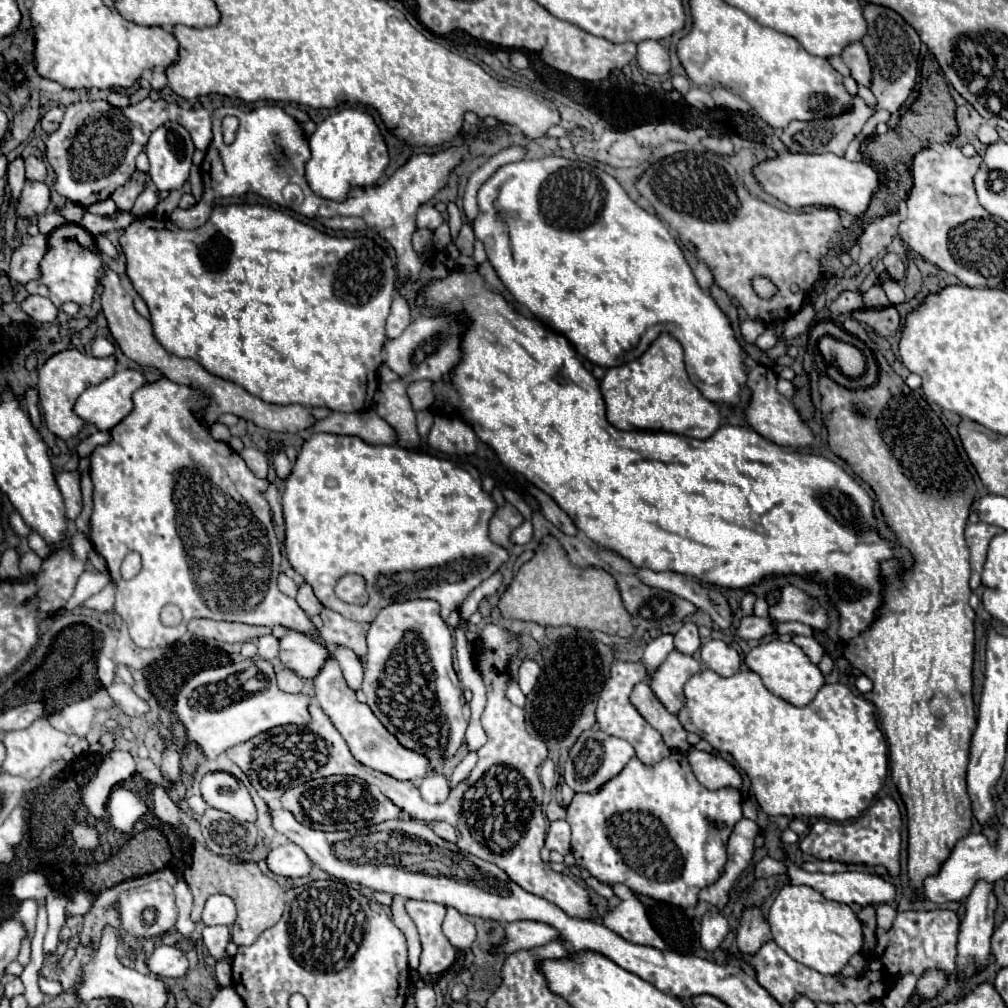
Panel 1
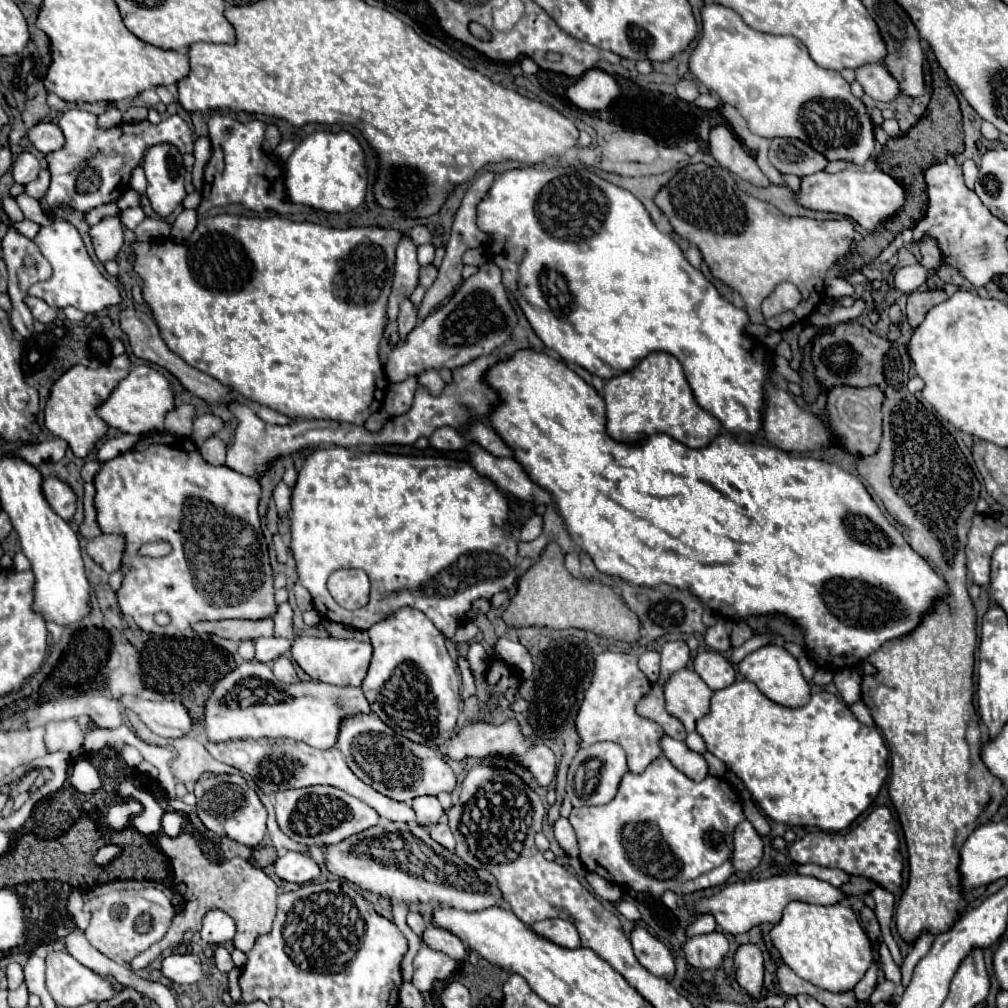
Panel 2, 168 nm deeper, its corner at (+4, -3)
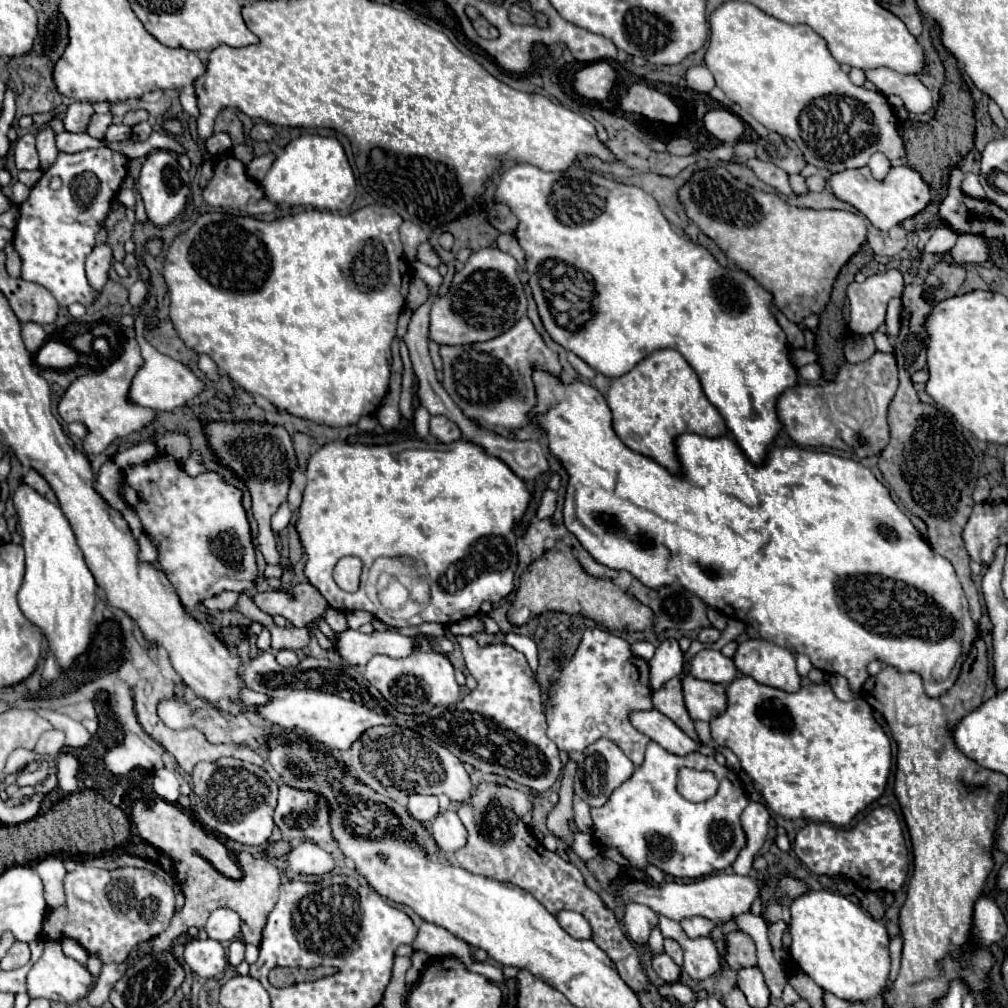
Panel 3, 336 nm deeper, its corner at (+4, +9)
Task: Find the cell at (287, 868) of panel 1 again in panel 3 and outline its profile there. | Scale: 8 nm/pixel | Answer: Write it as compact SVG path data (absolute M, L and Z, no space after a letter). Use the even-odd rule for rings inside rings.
M304 841L290 851L288 863L290 869L300 875L326 875L334 869L330 853L326 853L322 847L310 841Z

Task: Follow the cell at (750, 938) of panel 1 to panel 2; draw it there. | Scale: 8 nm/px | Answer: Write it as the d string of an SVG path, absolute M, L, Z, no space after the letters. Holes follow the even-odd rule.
M744 943L734 953L734 969L738 983L750 993L758 995L764 979L764 965L762 965L762 949L754 943Z

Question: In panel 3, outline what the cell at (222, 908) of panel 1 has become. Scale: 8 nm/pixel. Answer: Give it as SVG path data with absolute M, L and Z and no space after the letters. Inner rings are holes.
M216 909L210 915L204 931L210 939L222 941L222 943L232 941L240 935L240 917L232 909Z

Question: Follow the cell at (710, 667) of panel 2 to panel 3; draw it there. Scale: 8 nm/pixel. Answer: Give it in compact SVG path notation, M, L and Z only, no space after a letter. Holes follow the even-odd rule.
M702 649L694 659L692 659L692 669L690 675L702 681L710 683L720 683L728 685L736 679L738 671L732 663L732 659L724 657L720 651L714 649Z

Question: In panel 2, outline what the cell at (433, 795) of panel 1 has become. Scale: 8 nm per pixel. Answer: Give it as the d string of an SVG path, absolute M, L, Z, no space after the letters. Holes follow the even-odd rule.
M434 795L414 797L412 799L412 807L416 811L416 817L418 817L418 823L420 825L434 825L444 815L444 809L442 809L438 797L434 797Z

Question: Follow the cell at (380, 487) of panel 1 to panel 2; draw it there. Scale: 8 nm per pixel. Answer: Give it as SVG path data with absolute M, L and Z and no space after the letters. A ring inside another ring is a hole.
M338 445L326 447L326 449L316 449L314 453L310 453L306 457L302 469L298 471L298 479L296 479L296 485L292 489L288 517L290 517L290 529L292 529L290 549L292 549L292 555L296 561L298 579L310 591L312 601L314 601L314 609L318 613L322 613L324 619L338 621L338 623L350 625L354 629L360 629L360 631L370 629L376 621L380 621L382 617L392 613L396 607L414 607L414 609L424 611L424 615L440 629L440 633L444 637L454 637L456 629L464 621L464 613L468 611L468 607L474 599L478 599L478 597L490 599L494 593L512 587L516 581L518 551L516 551L516 539L512 537L512 529L506 527L506 519L508 519L506 497L496 489L496 485L490 479L480 477L476 473L476 469L468 463L458 465L456 461L442 459L442 457L404 457L404 455L388 455L388 453L362 453L362 451L350 451L346 447L338 447ZM344 567L360 567L370 577L370 583L372 583L370 603L364 609L356 609L356 611L342 609L326 589L326 579L330 577L330 573L336 569L344 569Z

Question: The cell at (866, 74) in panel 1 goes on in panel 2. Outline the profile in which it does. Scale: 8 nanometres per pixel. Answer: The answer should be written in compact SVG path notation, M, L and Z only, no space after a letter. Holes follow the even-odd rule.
M862 65L856 69L856 81L876 101L892 101L898 97L898 83L884 65Z

